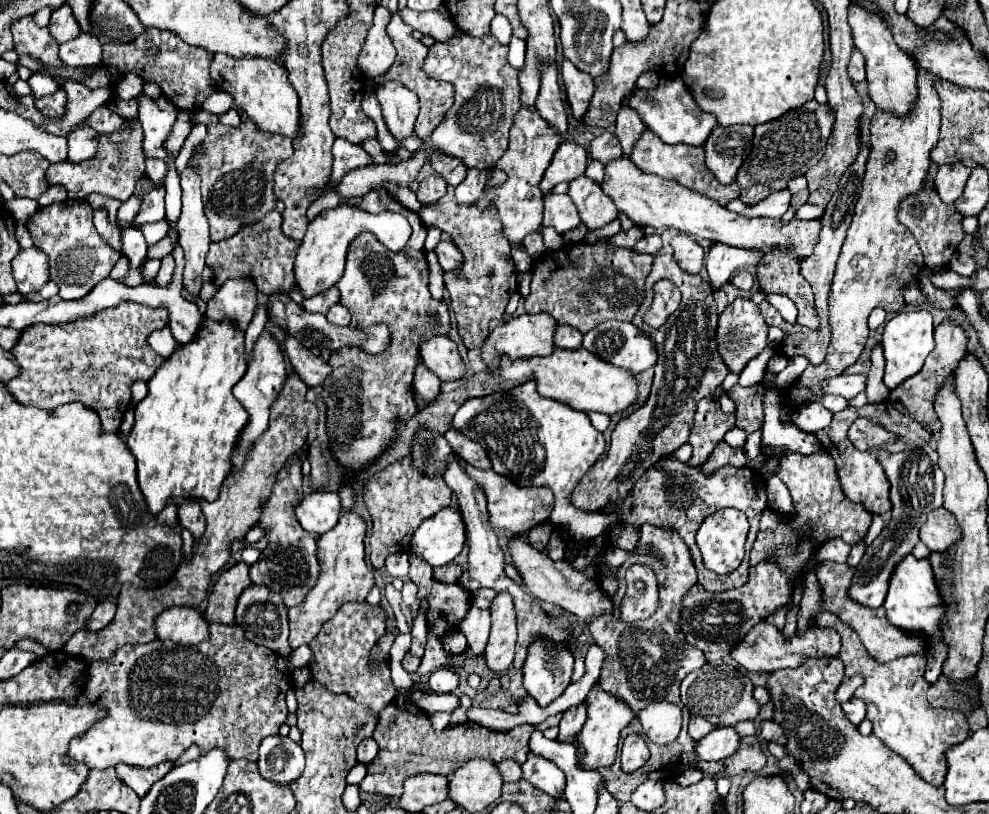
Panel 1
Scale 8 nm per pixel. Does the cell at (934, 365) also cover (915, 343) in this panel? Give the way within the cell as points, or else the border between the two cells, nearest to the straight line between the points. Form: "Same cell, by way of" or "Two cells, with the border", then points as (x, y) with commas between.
Two cells, with the border (890, 390), (894, 390), (903, 380), (921, 371), (927, 356), (934, 350), (934, 328)

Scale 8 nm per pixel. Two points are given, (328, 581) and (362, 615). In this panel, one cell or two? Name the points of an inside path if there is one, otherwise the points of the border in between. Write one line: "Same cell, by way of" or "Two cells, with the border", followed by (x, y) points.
Two cells, with the border (309, 645), (318, 637), (321, 628), (329, 620), (333, 619), (333, 616), (335, 616), (343, 604), (347, 602), (366, 603)

